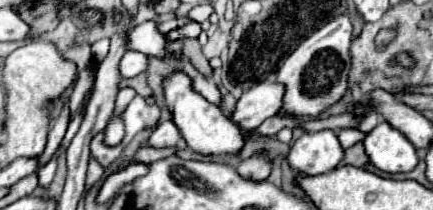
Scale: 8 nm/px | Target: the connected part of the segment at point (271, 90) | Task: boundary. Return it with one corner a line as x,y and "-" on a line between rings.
271,73
267,79
253,85
249,91
245,91
231,113
231,121
239,129
255,129
265,119
277,115
281,107
281,95
283,87
275,81
277,73

